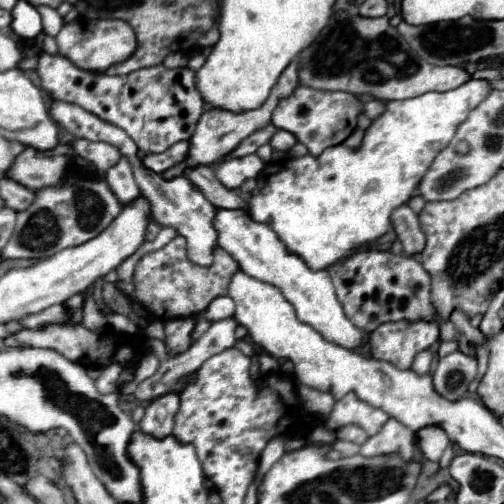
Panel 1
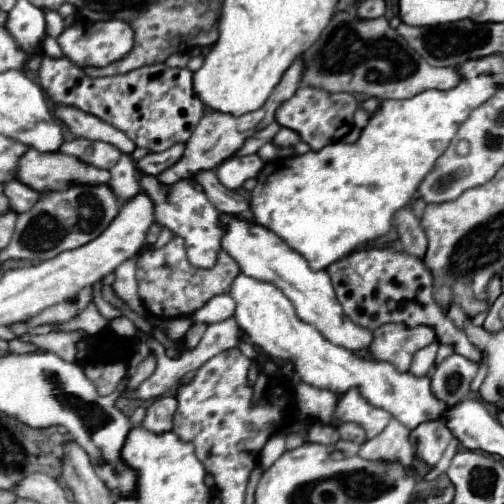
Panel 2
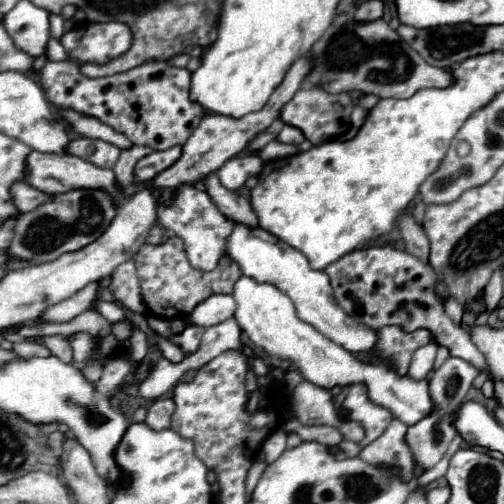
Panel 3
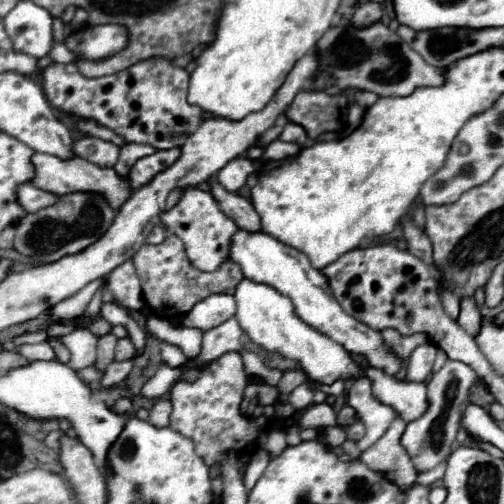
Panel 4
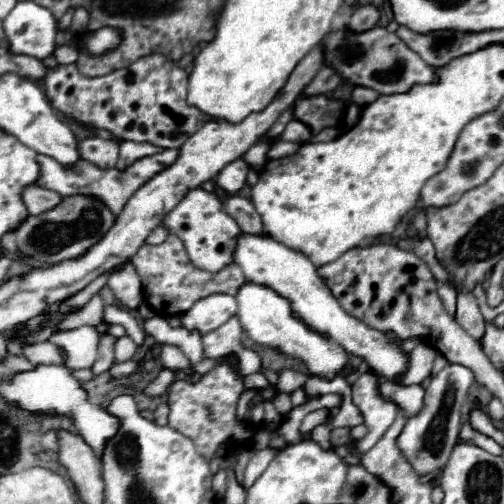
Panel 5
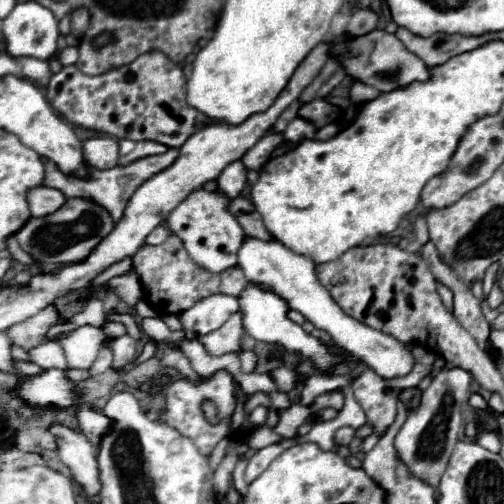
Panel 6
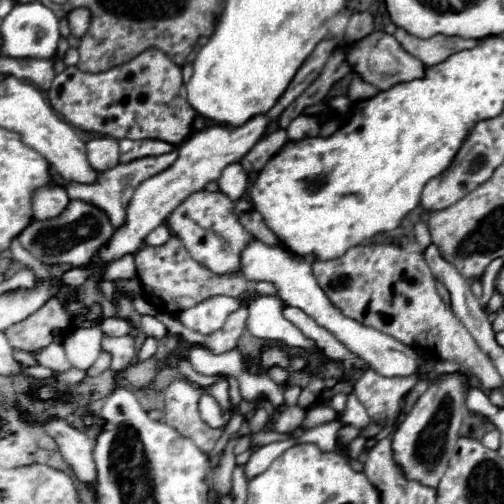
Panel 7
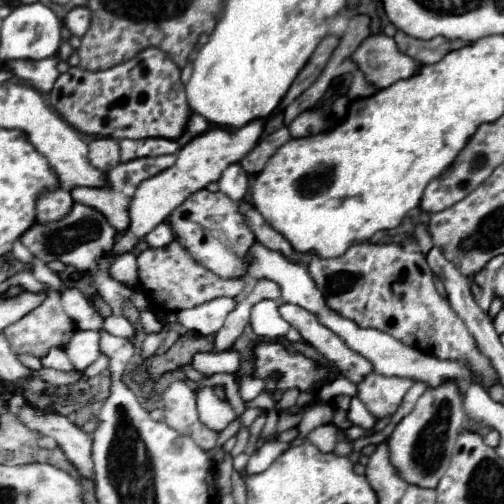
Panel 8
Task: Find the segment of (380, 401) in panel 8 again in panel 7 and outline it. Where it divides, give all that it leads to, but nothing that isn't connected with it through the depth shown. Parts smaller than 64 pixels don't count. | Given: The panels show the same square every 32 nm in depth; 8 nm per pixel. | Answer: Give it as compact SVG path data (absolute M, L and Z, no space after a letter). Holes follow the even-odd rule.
M368 370L354 384L354 394L366 406L374 422L390 422L400 410L400 402L416 382L418 376L387 378Z

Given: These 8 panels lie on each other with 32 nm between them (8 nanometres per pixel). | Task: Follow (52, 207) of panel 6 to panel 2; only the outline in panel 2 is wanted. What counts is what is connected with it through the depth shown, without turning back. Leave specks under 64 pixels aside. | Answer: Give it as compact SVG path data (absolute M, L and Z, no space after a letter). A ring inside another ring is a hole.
M18 180L8 182L4 192L6 192L14 212L28 212L28 208L32 208L36 204L36 200L40 200L40 192L36 192L34 188L28 188L26 184L22 184Z

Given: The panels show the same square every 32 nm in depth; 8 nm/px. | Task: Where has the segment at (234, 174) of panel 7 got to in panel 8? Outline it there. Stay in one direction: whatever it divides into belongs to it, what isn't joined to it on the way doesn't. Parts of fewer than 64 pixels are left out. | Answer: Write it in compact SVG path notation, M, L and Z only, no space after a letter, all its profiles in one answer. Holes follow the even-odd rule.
M230 164L222 172L218 186L220 186L220 192L228 194L234 202L240 202L248 192L248 174L242 170L240 164Z

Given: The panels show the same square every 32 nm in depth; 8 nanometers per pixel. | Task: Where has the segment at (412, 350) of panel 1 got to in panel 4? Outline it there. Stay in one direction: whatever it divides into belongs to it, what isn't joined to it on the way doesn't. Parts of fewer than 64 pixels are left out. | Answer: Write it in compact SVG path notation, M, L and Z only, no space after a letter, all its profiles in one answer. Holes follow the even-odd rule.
M384 330L382 332L386 344L398 352L398 356L402 358L402 370L395 376L399 380L405 380L406 371L408 367L408 358L412 354L412 350L420 344L426 344L426 336L424 334L412 334L412 336L400 336L396 330Z

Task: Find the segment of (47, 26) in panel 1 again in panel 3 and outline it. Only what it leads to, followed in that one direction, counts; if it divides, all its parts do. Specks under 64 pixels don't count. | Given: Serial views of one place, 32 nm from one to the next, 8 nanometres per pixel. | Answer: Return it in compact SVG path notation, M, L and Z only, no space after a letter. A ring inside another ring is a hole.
M50 14L50 34L52 38L60 40L64 36L64 18L62 16L56 16L56 14Z

